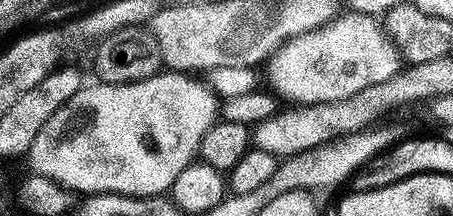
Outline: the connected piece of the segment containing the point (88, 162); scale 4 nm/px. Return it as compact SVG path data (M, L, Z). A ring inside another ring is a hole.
M162 70L157 75L140 80L139 82L131 82L130 84L107 84L104 82L93 82L93 85L83 86L75 94L75 98L71 98L63 106L59 106L59 110L55 110L55 114L51 114L51 118L47 118L47 122L43 122L43 130L39 130L39 134L35 134L35 142L31 142L27 153L27 161L33 166L32 171L39 176L46 176L55 182L59 182L64 188L69 188L72 192L78 194L96 194L99 192L118 192L124 196L160 196L168 193L172 189L175 178L179 178L179 173L186 168L188 164L194 163L198 159L201 151L201 143L203 138L213 124L219 120L219 97L208 83L201 84L196 75L186 74L184 72L175 72L172 70Z

